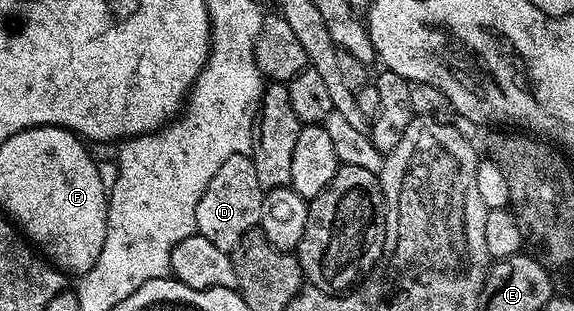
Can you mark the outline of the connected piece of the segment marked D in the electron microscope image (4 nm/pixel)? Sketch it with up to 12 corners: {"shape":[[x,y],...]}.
{"shape":[[252,157],[227,160],[195,208],[196,233],[231,252],[261,221]]}

